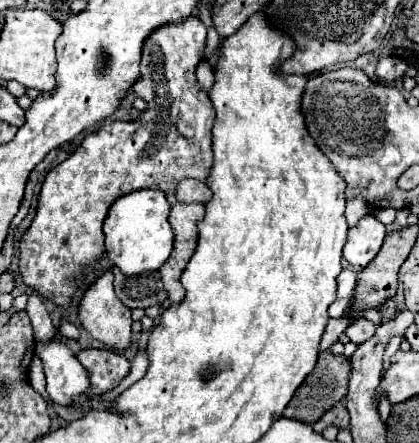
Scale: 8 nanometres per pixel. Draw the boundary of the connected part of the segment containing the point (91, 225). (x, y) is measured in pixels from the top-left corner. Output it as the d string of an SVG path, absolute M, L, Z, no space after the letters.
M195 16L183 20L183 24L169 24L167 28L155 30L143 46L141 76L133 85L137 96L148 104L147 110L143 112L143 118L137 120L135 124L105 122L95 132L87 134L81 146L65 162L55 166L45 176L39 194L37 216L19 244L19 268L21 268L23 282L35 288L39 294L43 294L47 300L55 302L57 306L69 308L73 292L77 290L79 282L85 278L83 272L95 266L95 262L103 256L105 246L103 246L101 228L107 210L117 198L141 188L173 192L179 180L183 178L205 180L205 174L211 170L213 152L211 152L209 132L215 120L215 112L207 92L199 88L199 82L195 78L195 68L203 60L205 38L207 38L207 28Z

